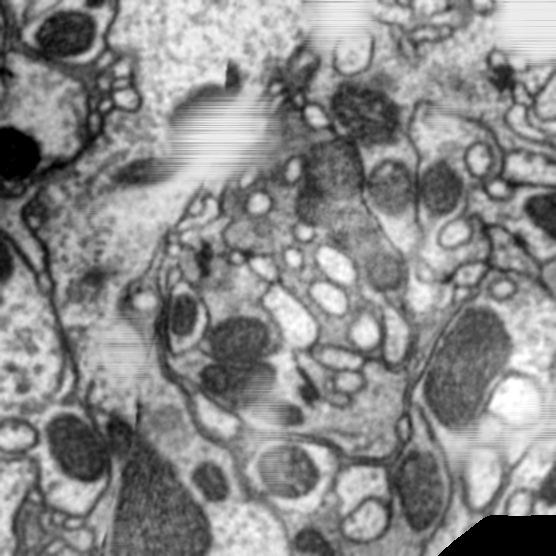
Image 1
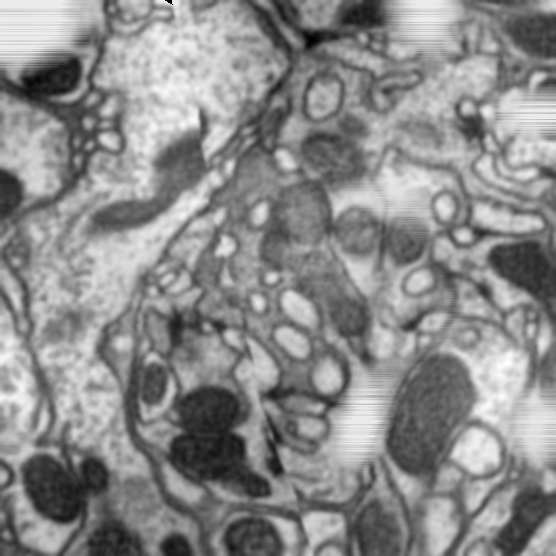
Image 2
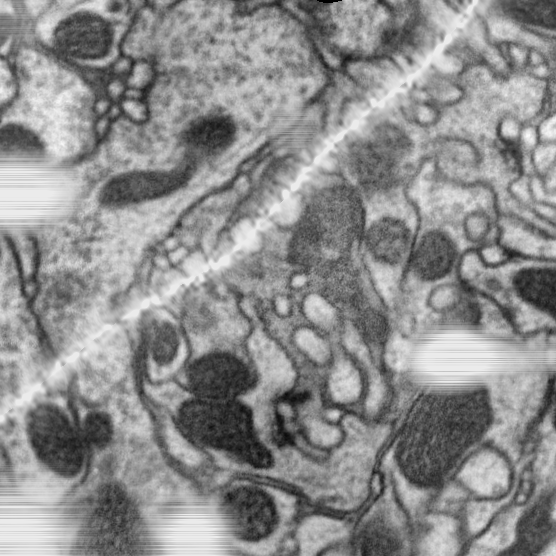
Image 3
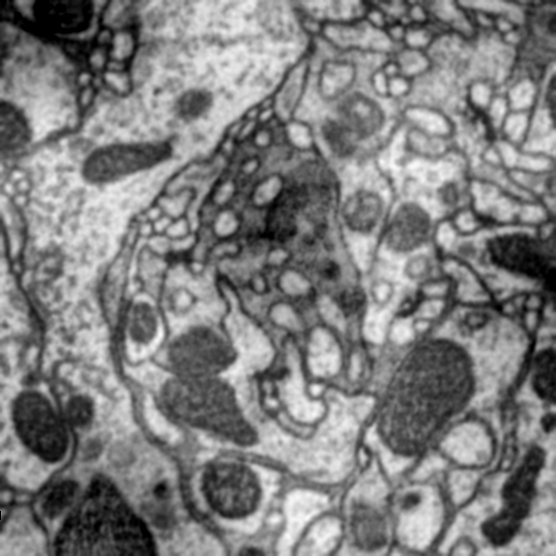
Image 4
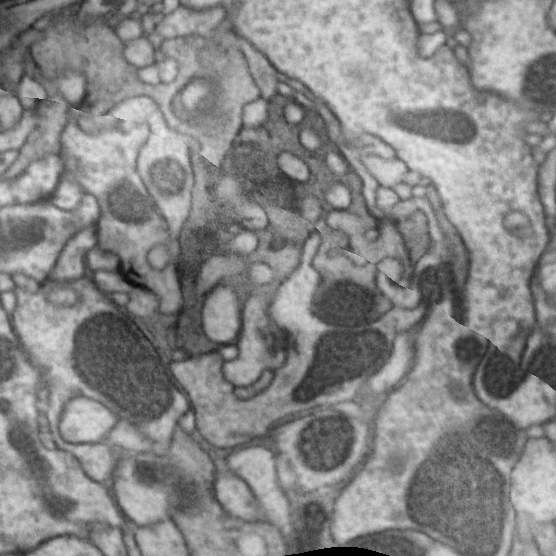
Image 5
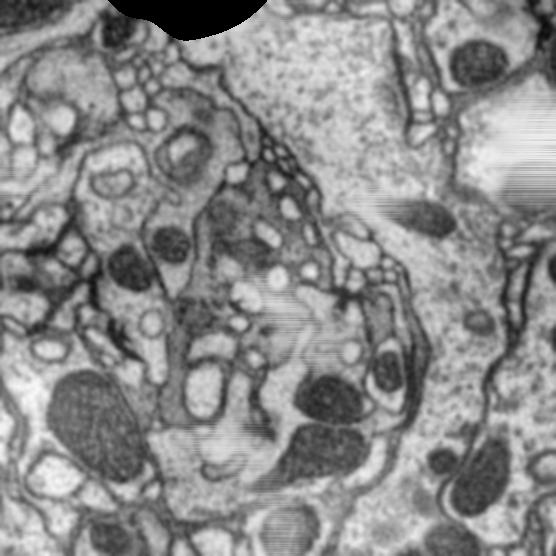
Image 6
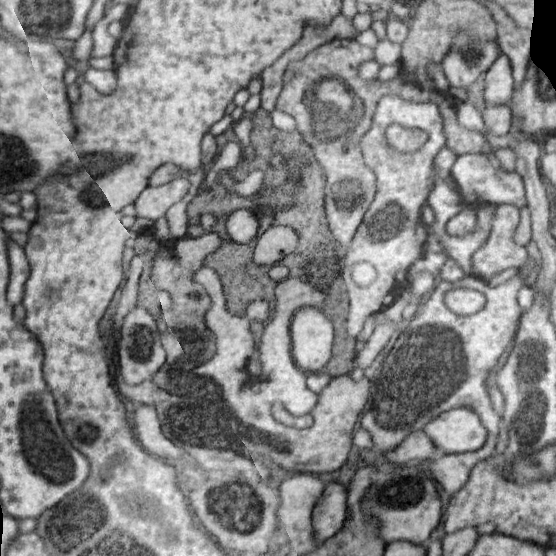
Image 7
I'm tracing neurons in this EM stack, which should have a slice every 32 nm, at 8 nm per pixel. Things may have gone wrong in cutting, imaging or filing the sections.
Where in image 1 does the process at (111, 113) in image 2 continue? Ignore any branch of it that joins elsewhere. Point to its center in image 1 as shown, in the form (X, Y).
(123, 69)

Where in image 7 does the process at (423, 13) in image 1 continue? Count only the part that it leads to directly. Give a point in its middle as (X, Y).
(397, 30)

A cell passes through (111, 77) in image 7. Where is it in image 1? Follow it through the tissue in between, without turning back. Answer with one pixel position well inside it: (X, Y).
(127, 99)

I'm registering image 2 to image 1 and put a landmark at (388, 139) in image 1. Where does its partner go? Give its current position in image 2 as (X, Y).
(355, 184)

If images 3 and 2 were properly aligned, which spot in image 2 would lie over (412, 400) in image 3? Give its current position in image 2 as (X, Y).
(396, 387)

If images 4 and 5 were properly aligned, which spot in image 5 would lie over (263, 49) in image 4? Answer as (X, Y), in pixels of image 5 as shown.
(284, 25)

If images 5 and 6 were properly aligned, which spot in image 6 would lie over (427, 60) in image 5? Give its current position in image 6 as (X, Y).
(416, 149)

